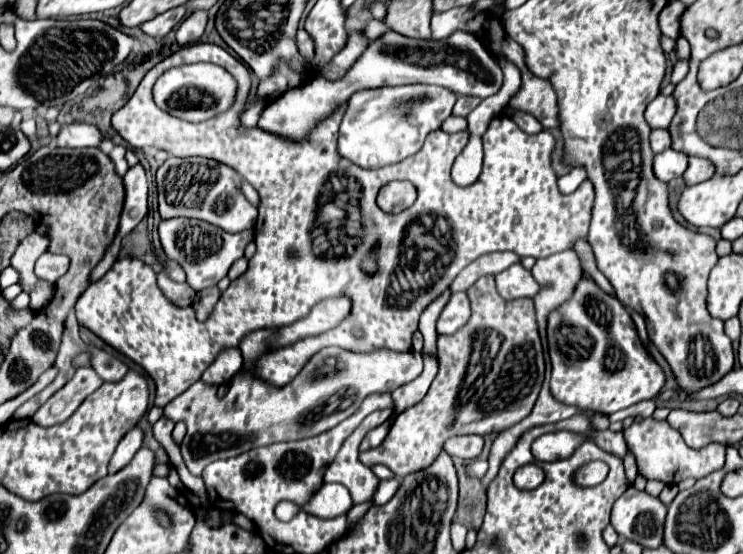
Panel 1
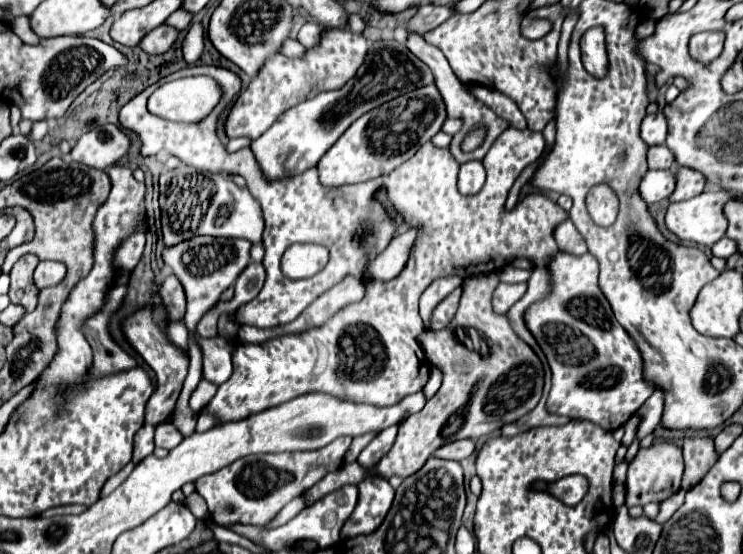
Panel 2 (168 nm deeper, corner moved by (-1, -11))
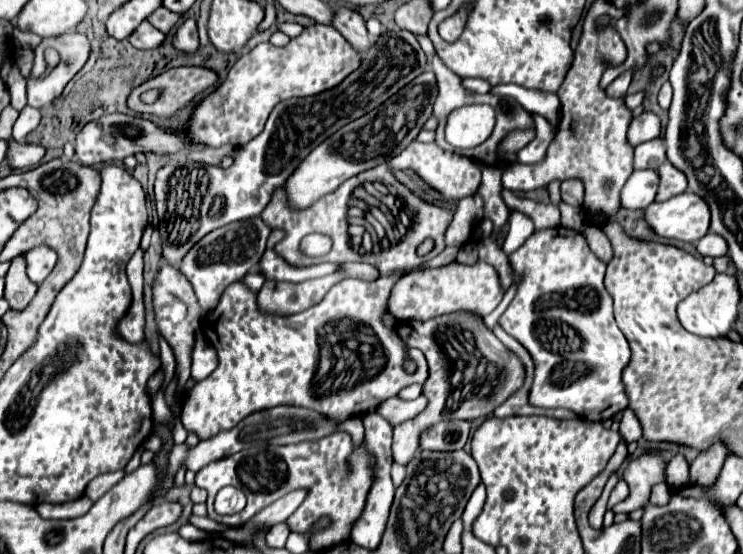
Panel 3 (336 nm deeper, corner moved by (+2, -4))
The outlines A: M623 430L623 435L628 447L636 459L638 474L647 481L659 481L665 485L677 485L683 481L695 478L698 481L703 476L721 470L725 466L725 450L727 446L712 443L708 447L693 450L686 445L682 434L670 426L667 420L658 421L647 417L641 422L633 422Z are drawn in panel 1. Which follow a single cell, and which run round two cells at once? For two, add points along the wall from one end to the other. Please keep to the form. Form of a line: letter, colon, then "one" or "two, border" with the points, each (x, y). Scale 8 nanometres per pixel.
A: one

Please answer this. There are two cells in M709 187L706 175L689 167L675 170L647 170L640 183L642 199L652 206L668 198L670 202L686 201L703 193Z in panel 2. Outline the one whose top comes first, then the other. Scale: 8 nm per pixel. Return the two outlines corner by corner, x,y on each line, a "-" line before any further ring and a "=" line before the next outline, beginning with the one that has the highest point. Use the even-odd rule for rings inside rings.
689,167
675,168
677,185
674,187
673,194
668,198
670,202
686,201
696,195
703,193
709,187
706,175
699,171
689,169
=
647,170
640,183
639,192
642,199
652,206
669,198
677,185
675,170

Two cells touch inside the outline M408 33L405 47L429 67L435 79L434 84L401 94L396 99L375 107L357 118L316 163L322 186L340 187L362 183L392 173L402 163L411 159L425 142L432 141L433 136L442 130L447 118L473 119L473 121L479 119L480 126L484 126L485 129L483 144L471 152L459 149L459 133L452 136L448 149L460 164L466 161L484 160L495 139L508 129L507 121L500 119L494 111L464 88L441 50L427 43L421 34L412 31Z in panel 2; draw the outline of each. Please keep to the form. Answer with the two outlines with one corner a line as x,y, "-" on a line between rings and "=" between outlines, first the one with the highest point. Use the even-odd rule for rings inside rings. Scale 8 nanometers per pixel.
409,31
408,33
407,41
405,41
404,45
407,47
408,51
411,51
413,55
416,55
418,59
421,59
421,62
425,63
425,65
429,67
429,70
431,70
435,79
434,84
436,85
437,90
439,90
439,93
441,93
443,102
446,105
448,118
473,119
473,121
479,119
479,123
481,123
480,126
484,126
485,137
483,144
477,147
477,149
474,149
474,151
465,152
463,151
463,148
459,149
459,133
452,136
451,144
449,144
448,149
450,149
453,157
455,157
456,161
460,164
465,163
466,161
484,160
487,151
489,151
491,145
495,142
495,139
497,139
505,129
508,129
509,125
507,124
507,121
500,119
494,111
479,101
479,99
476,99
471,92
464,88
464,85
462,85
462,82
460,82
453,69
449,66
449,63
441,50
438,50
437,47
433,47
430,43
427,43
424,36
421,34
412,31
=
435,84
414,89
375,107
357,118
316,163
322,186
362,183
392,173
411,159
425,142
432,141
447,118
446,105

